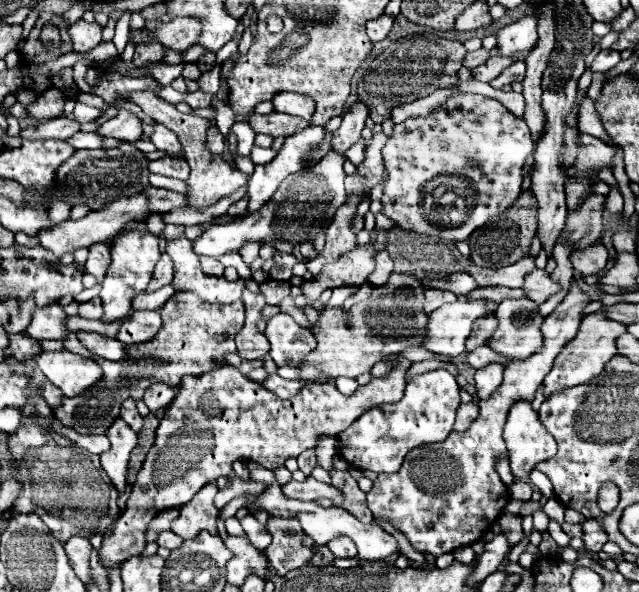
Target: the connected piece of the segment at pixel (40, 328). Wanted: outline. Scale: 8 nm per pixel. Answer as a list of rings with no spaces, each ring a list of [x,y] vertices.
[[[52,304],[48,308],[34,310],[32,322],[28,326],[28,336],[36,336],[36,340],[46,340],[46,338],[68,338],[70,330],[66,326],[66,312],[60,304]]]

